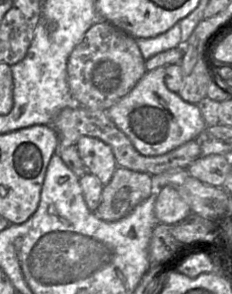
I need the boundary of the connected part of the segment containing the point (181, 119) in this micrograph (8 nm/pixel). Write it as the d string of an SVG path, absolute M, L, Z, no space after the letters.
M166 66L147 71L127 95L105 111L144 156L164 155L195 139L207 127L197 104L185 102L166 87L165 75Z

